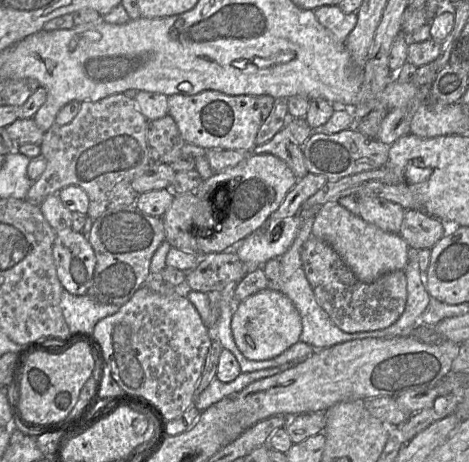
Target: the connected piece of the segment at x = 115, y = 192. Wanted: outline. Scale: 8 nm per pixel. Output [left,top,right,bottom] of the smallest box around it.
[25,93,153,220]

